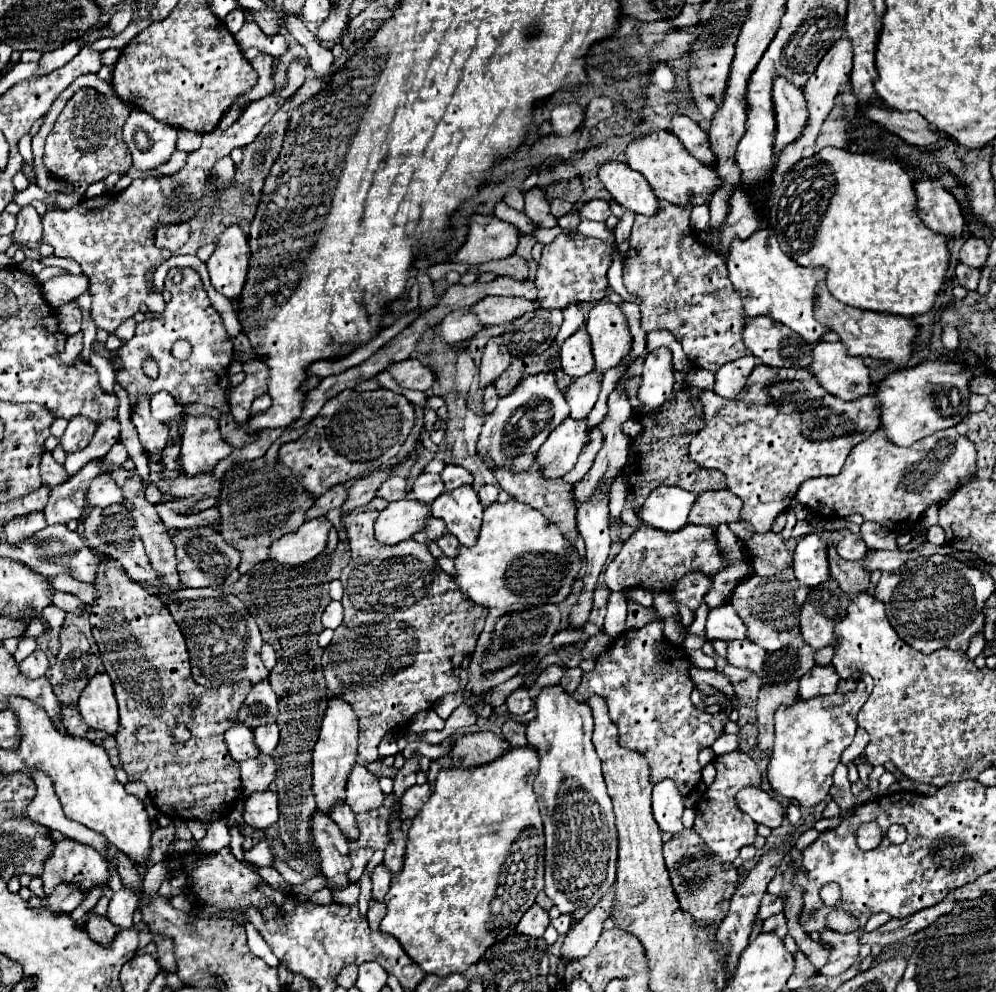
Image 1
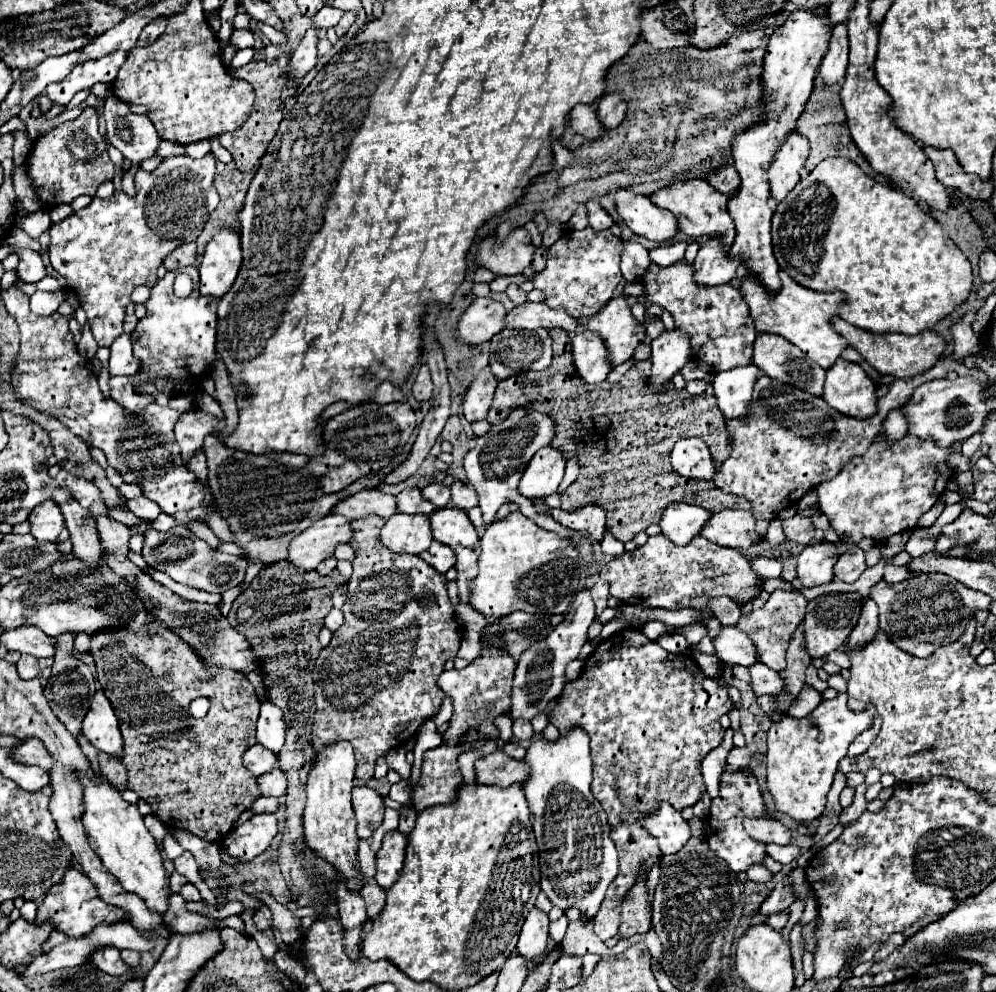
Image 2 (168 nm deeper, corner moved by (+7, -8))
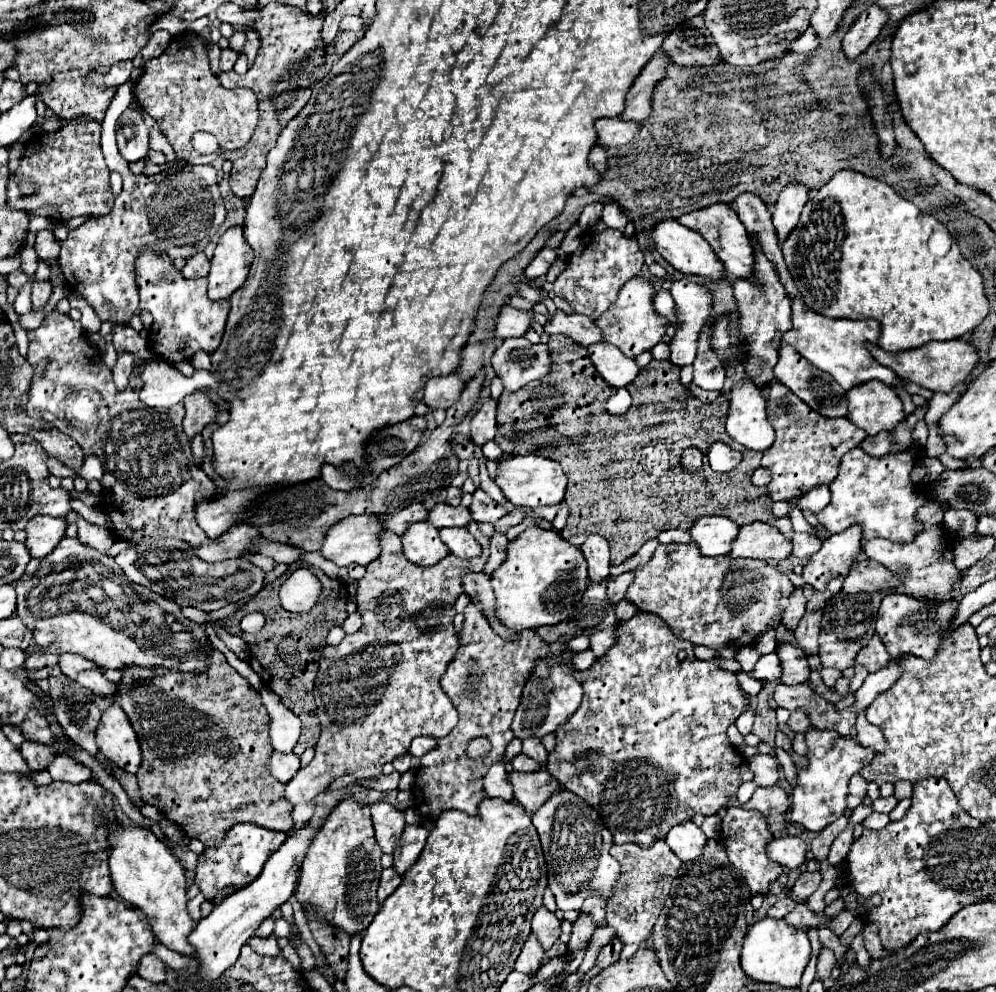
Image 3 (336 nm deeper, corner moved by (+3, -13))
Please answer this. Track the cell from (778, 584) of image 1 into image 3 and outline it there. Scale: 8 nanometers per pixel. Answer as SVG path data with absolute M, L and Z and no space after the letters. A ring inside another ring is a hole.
M781 643L781 645L777 645L777 655L779 655L781 665L783 665L781 683L785 683L785 685L807 683L811 667L807 663L805 653L799 647L793 647L789 643Z

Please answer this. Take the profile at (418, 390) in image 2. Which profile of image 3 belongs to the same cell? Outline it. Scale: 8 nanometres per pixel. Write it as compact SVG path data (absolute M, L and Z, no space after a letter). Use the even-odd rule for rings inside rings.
M457 373L449 375L449 377L433 377L427 381L425 385L425 397L423 401L431 407L431 409L449 409L451 403L457 403L457 399L461 397L461 391L465 389L467 381L461 379Z

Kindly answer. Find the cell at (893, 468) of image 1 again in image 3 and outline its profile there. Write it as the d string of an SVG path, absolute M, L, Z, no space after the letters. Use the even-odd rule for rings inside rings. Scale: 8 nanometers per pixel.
M861 447L845 453L839 475L831 483L831 503L817 513L819 525L829 533L841 533L857 523L863 527L863 541L885 537L895 543L909 543L923 527L915 519L915 511L927 503L927 493L919 493L909 477L915 461L917 455L913 451L885 455L879 459L869 457ZM851 475L855 475L855 485L851 483Z

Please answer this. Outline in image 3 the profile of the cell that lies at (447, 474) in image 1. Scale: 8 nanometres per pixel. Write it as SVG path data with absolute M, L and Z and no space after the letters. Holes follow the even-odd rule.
M477 489L473 493L473 503L471 503L471 515L477 523L497 523L501 517L507 515L507 511L497 505L485 491Z

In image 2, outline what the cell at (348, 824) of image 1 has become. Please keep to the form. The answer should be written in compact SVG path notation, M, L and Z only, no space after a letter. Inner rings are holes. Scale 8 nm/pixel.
M359 840L357 846L357 868L361 870L361 882L369 882L375 876L375 852L371 852L367 840Z

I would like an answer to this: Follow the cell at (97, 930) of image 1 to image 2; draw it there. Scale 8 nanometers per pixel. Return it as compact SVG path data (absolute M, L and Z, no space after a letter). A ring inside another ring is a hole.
M101 946L91 954L91 962L95 968L113 974L113 976L123 976L129 972L129 966L119 958L119 950L115 946Z

